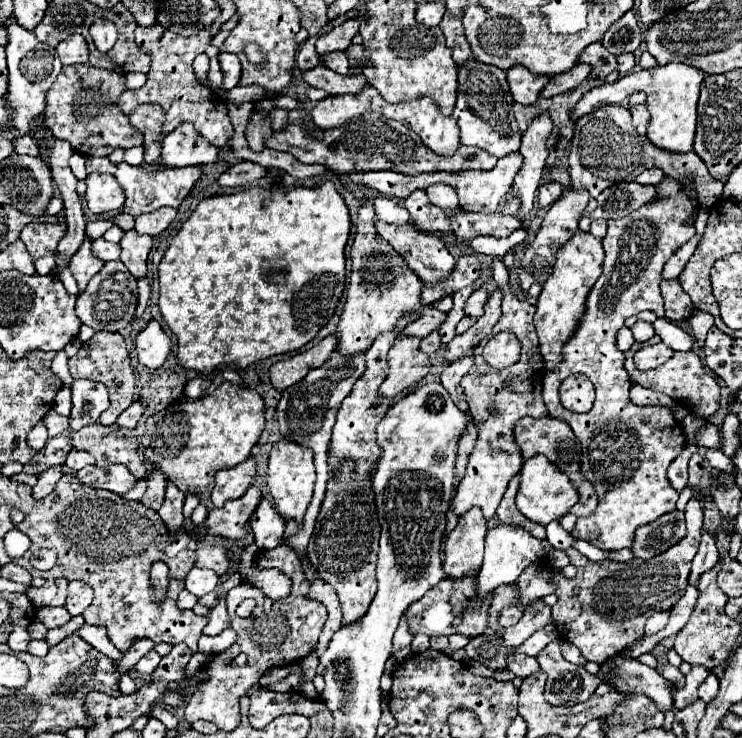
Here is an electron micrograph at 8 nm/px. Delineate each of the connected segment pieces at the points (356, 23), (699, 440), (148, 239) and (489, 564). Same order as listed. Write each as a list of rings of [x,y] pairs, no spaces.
[[[362,18],[356,20],[346,20],[340,26],[332,28],[330,32],[322,34],[316,40],[316,52],[318,54],[328,54],[328,52],[336,52],[336,50],[346,50],[352,42],[352,38],[358,34]]]
[[[706,422],[706,426],[702,426],[694,438],[696,446],[720,446],[720,432],[714,424]]]
[[[128,230],[120,242],[122,254],[120,260],[126,264],[132,276],[144,278],[146,276],[146,260],[152,248],[152,236],[140,236],[136,230]]]
[[[498,522],[486,534],[484,558],[478,575],[478,598],[483,598],[486,592],[494,590],[494,586],[514,582],[528,564],[538,562],[540,558],[546,558],[550,550],[552,548],[546,540],[534,538],[522,526],[510,526],[510,524]]]

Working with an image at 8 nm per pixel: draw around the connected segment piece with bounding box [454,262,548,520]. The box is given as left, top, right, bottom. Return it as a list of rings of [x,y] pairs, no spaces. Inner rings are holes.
[[[494,262],[494,280],[496,280],[498,288],[502,290],[502,318],[492,328],[492,336],[502,330],[514,332],[522,344],[522,356],[514,366],[510,366],[506,370],[496,370],[496,368],[488,366],[486,360],[482,358],[482,350],[488,342],[488,338],[484,338],[474,348],[474,366],[462,378],[462,388],[464,388],[470,412],[472,412],[472,420],[476,422],[476,428],[478,428],[478,440],[468,458],[466,476],[462,478],[456,498],[454,498],[454,512],[460,516],[466,510],[470,510],[472,506],[480,506],[486,520],[490,520],[496,514],[496,508],[506,492],[506,484],[510,482],[514,472],[518,472],[524,464],[520,448],[514,442],[514,424],[524,416],[534,416],[534,418],[548,416],[544,402],[542,402],[542,392],[540,392],[542,376],[546,374],[546,370],[544,370],[544,360],[538,352],[538,336],[536,336],[534,320],[532,320],[536,306],[532,306],[524,300],[518,300],[510,292],[506,272],[508,270],[502,262]],[[506,380],[512,382],[510,388],[502,388],[502,384]]]

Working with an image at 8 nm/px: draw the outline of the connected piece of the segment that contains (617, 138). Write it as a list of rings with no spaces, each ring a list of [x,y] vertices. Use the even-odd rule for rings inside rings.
[[[608,106],[608,108],[598,108],[594,112],[594,120],[588,120],[592,116],[586,116],[576,122],[574,126],[574,136],[570,140],[570,182],[574,188],[586,188],[590,192],[590,204],[586,206],[584,214],[592,212],[596,208],[596,196],[612,186],[614,182],[622,180],[636,180],[638,174],[644,170],[658,166],[666,172],[666,176],[672,178],[686,178],[692,172],[696,174],[696,192],[698,192],[698,202],[708,208],[718,198],[722,196],[724,184],[720,180],[714,180],[704,162],[698,158],[698,154],[692,150],[688,154],[680,152],[666,152],[662,148],[654,148],[654,144],[648,144],[646,136],[640,136],[636,128],[632,126],[632,116],[630,110],[624,106]]]

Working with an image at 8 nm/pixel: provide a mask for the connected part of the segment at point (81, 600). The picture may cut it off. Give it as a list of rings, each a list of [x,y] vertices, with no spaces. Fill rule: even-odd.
[[[82,580],[70,582],[70,586],[68,586],[66,610],[68,610],[70,614],[74,614],[74,616],[82,614],[84,608],[88,608],[88,604],[92,602],[92,596],[94,596],[94,592],[92,592],[92,588],[90,588],[86,582],[82,582]]]

